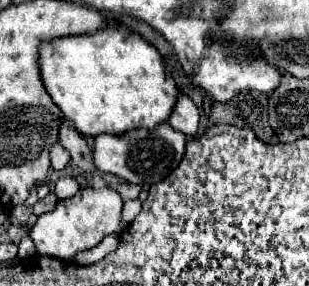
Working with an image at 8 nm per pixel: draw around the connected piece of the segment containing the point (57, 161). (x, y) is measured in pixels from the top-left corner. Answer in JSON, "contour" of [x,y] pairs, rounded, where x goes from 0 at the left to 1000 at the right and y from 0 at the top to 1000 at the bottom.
{"contour":[[[184,500],[178,521],[165,521],[165,584],[178,598],[204,598],[217,570],[223,570],[223,535]]]}

